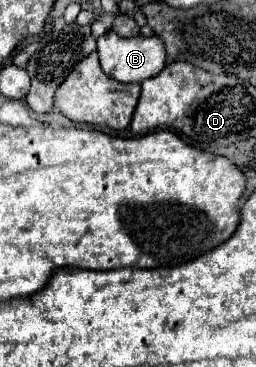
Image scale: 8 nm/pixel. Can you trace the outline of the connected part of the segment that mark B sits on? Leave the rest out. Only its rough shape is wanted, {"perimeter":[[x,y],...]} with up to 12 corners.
{"perimeter":[[157,36],[97,38],[103,72],[143,82],[165,66]]}

